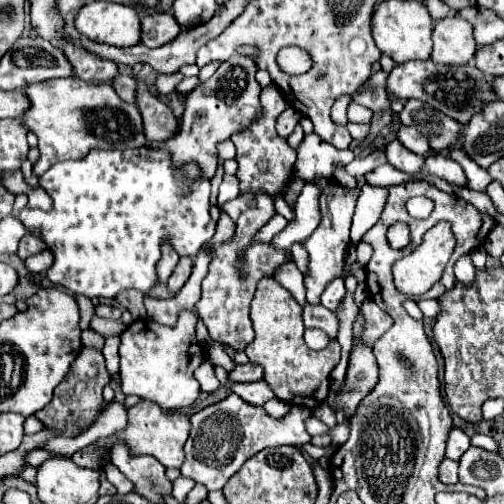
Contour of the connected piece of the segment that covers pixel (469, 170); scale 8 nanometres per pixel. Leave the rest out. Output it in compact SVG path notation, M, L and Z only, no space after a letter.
M451 148L451 150L441 150L441 152L425 152L425 158L429 156L435 156L435 154L443 154L443 156L449 156L453 160L457 160L457 164L461 164L465 176L467 176L467 186L473 188L473 190L479 190L483 192L491 182L493 178L489 176L489 172L477 164L473 164L473 160L469 160L469 156L465 156L465 152L461 148Z

